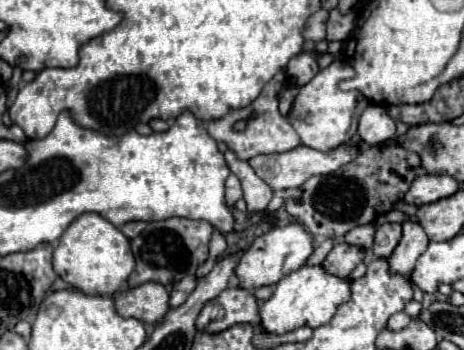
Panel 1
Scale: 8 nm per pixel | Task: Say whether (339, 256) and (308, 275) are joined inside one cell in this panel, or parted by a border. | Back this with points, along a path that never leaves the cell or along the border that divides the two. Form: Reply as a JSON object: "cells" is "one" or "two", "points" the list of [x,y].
{"cells":"two","points":[[321,265],[321,268],[324,268],[324,271],[326,273],[332,273],[333,276],[338,277],[347,277]]}

